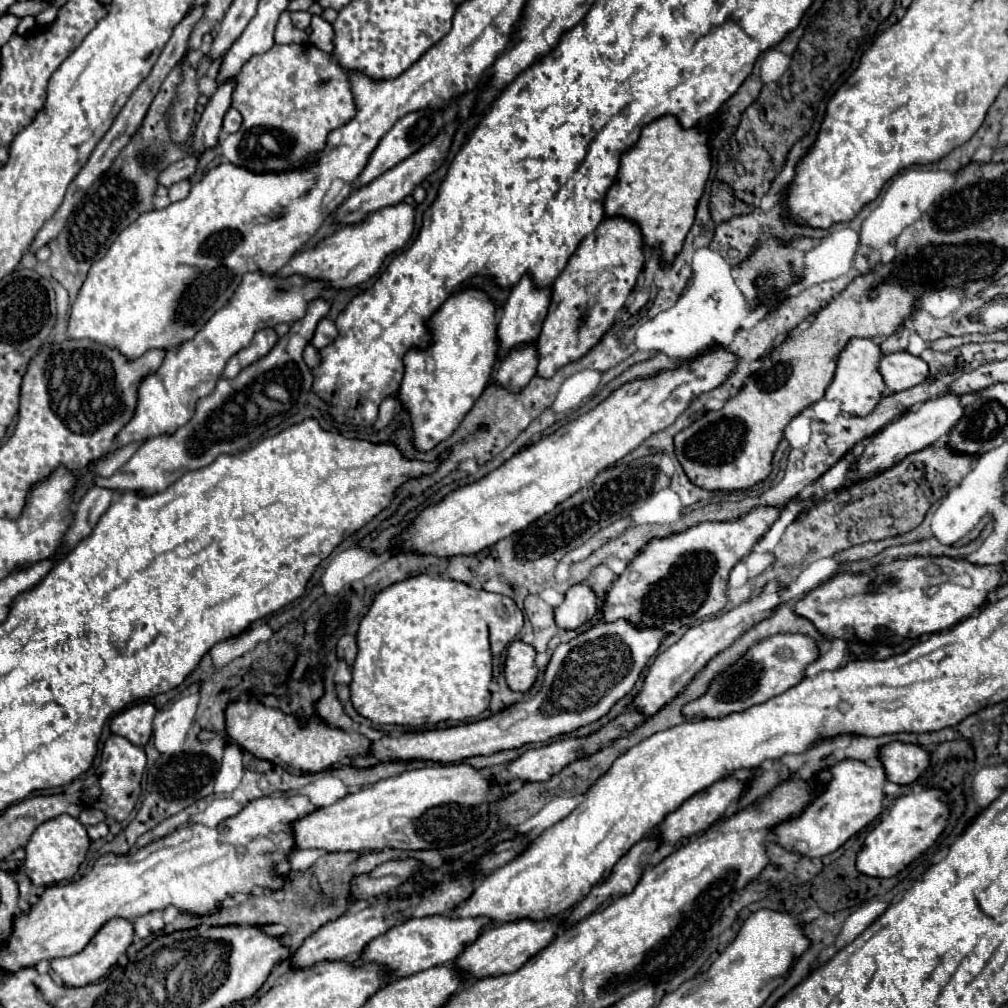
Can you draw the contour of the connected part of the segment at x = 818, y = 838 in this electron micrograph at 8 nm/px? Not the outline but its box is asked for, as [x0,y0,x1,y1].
[774,759,888,857]

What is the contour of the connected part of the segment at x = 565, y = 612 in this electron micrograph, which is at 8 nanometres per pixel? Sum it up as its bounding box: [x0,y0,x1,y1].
[554,583,598,629]

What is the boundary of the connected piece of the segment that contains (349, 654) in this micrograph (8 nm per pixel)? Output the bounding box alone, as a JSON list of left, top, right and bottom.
[336,635,356,665]

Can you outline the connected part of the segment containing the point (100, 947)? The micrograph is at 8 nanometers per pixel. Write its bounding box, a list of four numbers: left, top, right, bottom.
[50,919,134,987]

